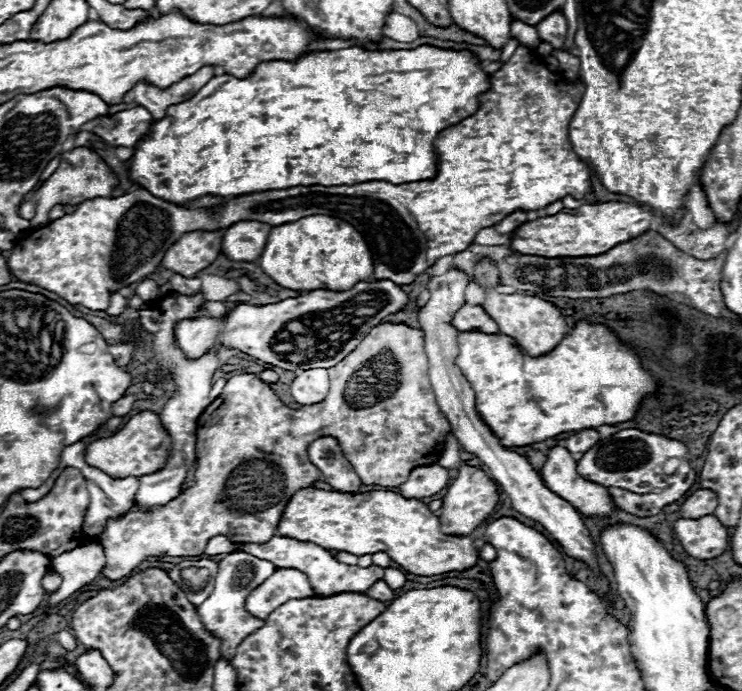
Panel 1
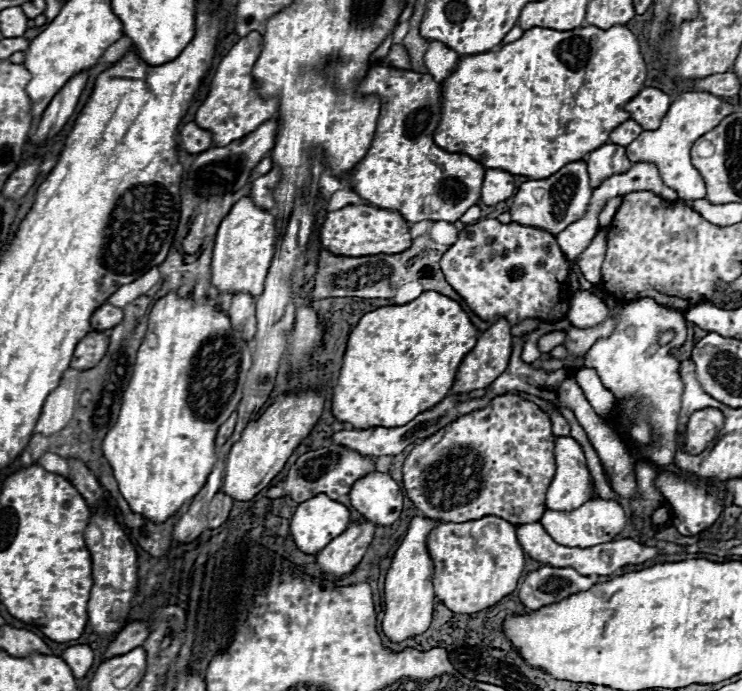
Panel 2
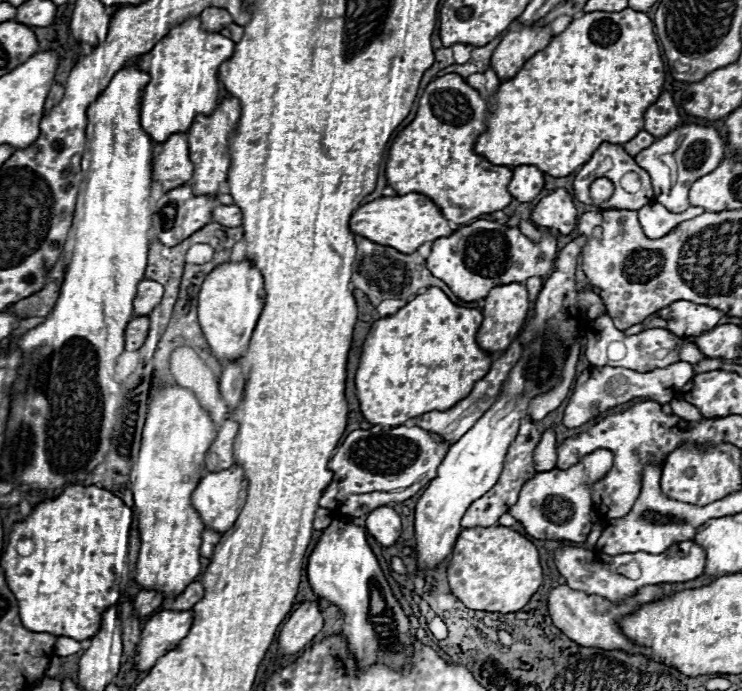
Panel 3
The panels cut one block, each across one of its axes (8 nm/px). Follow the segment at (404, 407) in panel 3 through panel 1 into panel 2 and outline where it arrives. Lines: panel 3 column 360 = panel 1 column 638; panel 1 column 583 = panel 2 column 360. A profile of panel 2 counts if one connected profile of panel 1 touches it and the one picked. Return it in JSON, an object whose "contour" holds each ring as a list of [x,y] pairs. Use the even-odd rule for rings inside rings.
{"contour":[[[434,290],[422,292],[416,300],[406,304],[382,306],[374,312],[368,312],[350,334],[338,376],[338,388],[334,386],[332,394],[332,414],[354,430],[366,430],[374,426],[404,426],[450,394],[454,374],[464,356],[474,348],[476,340],[478,330],[460,304]]]}

